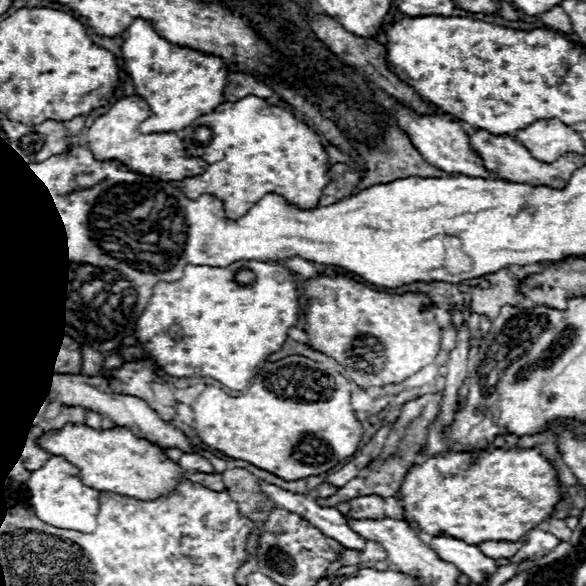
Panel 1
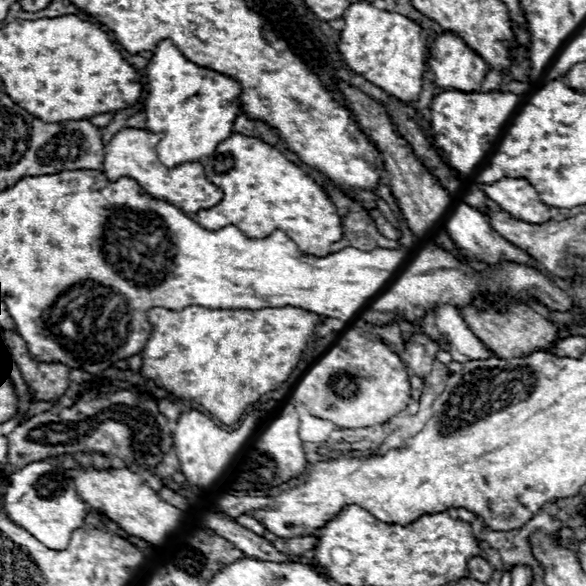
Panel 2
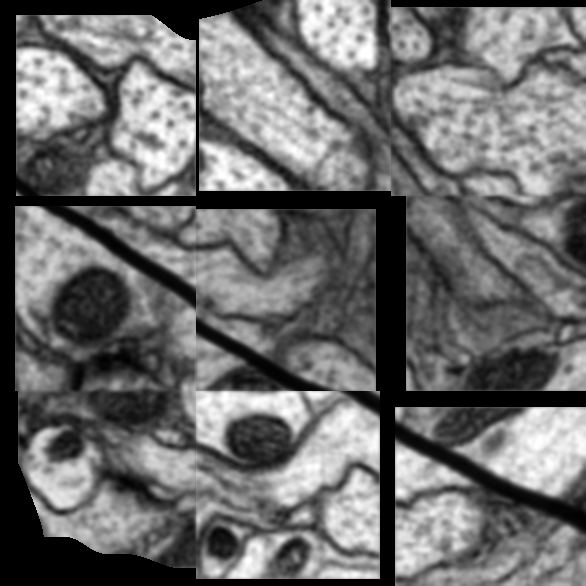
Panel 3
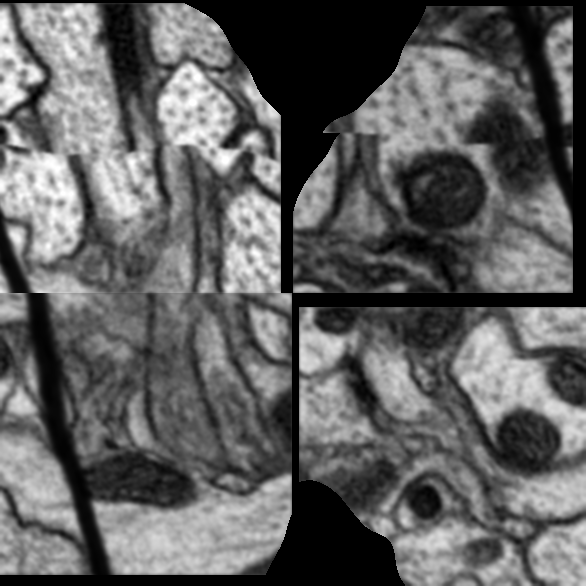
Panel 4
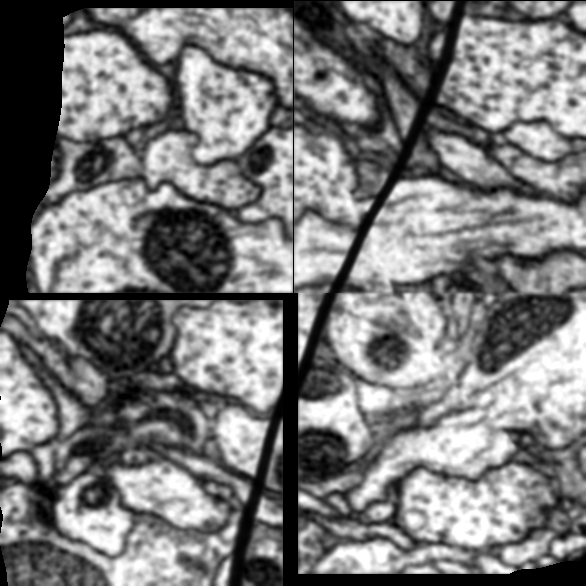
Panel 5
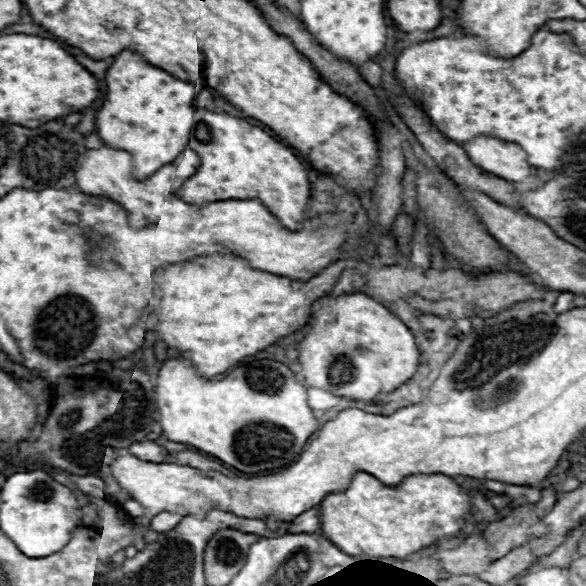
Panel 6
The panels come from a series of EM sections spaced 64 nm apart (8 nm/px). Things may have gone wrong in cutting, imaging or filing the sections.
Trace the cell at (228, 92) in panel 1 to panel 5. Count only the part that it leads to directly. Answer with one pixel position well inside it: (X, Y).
(287, 119)

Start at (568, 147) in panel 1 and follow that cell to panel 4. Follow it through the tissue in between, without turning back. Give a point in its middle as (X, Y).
(270, 329)

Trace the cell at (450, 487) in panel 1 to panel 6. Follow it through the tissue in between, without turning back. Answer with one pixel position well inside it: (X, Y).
(370, 521)

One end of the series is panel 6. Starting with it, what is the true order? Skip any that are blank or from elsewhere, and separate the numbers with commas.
6, 3, 4, 2, 5, 1

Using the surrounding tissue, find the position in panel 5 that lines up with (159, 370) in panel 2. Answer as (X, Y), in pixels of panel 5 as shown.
(194, 367)

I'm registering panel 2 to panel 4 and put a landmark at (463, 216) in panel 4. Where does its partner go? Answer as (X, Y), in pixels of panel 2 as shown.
(123, 331)

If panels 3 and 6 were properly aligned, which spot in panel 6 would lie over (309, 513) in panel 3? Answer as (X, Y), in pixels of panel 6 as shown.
(315, 519)

